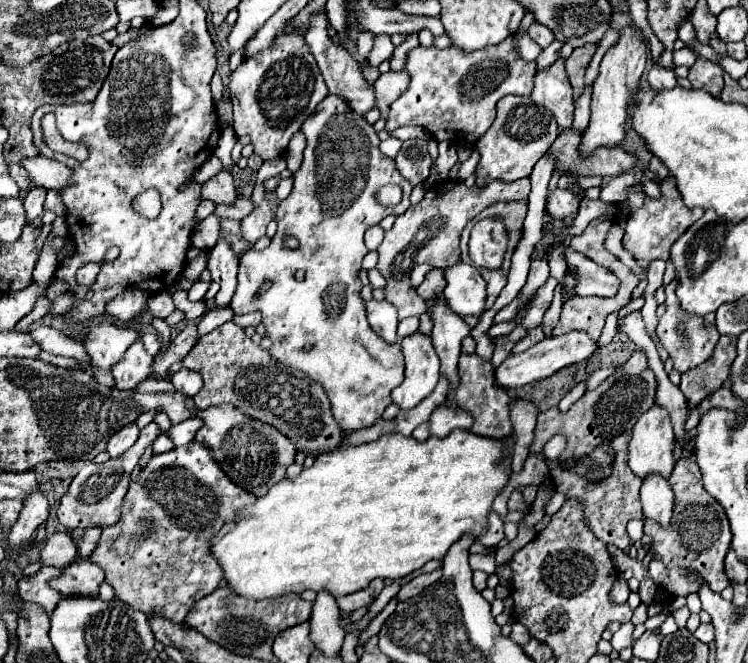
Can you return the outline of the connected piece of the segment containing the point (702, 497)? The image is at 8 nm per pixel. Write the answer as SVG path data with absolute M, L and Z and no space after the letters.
M680 459L676 463L670 477L670 487L676 495L676 509L670 527L662 527L652 519L644 521L644 535L654 539L654 555L660 555L660 559L668 567L670 589L666 591L666 597L672 599L676 595L688 595L698 591L698 585L686 579L686 571L698 571L698 575L710 585L712 591L722 591L724 587L728 587L728 577L724 575L724 555L732 539L726 513L722 505L704 489L702 473L694 459Z

